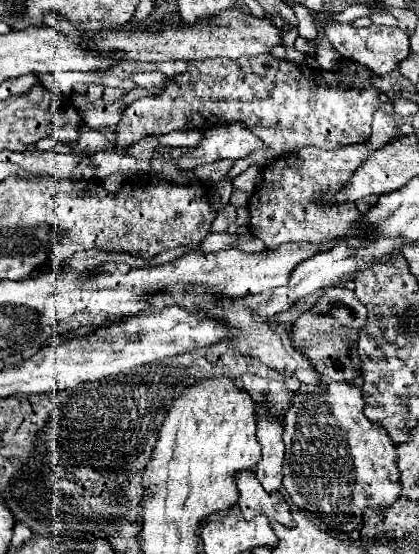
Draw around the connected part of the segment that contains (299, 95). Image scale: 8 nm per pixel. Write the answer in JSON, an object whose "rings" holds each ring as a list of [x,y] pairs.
{"rings":[[[273,55],[241,57],[237,61],[229,61],[223,57],[205,59],[205,61],[189,61],[189,67],[185,73],[179,73],[165,81],[161,95],[137,99],[123,111],[123,117],[117,125],[119,137],[113,145],[117,147],[117,151],[121,151],[149,135],[171,133],[177,129],[179,131],[195,131],[195,129],[203,131],[217,123],[235,123],[235,121],[243,121],[261,141],[265,141],[265,145],[277,157],[289,151],[297,151],[301,147],[317,147],[317,149],[329,151],[329,149],[339,149],[339,147],[353,145],[353,143],[363,143],[371,135],[371,121],[373,121],[371,117],[375,109],[381,105],[381,101],[375,89],[355,87],[353,83],[343,87],[337,81],[329,83],[323,79],[323,75],[337,75],[341,71],[355,73],[347,69],[345,63],[347,61],[343,61],[337,67],[337,71],[319,71],[307,65],[297,65],[285,59],[277,59]]]}

